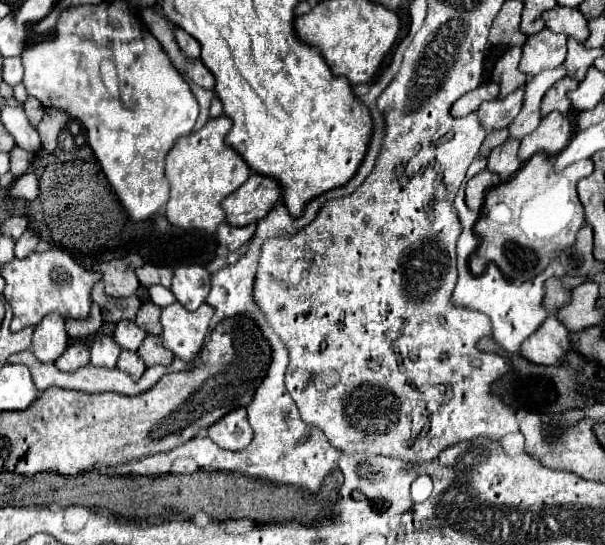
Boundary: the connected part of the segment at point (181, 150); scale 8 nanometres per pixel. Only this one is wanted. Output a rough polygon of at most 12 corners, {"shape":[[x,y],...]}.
{"shape":[[226,115],[166,157],[174,227],[214,233],[220,201],[250,177]]}

